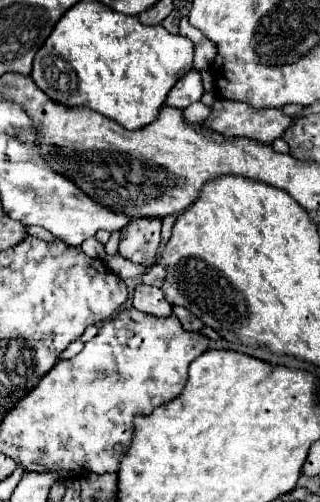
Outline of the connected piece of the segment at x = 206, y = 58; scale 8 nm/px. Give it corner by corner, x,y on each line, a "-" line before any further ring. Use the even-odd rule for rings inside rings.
184,16
180,20
180,34
190,38
194,42
194,61
193,67
200,70
208,70
210,64
214,62
218,50
216,50
216,44
212,40
208,40
198,28
194,28
190,22
188,22
188,16

